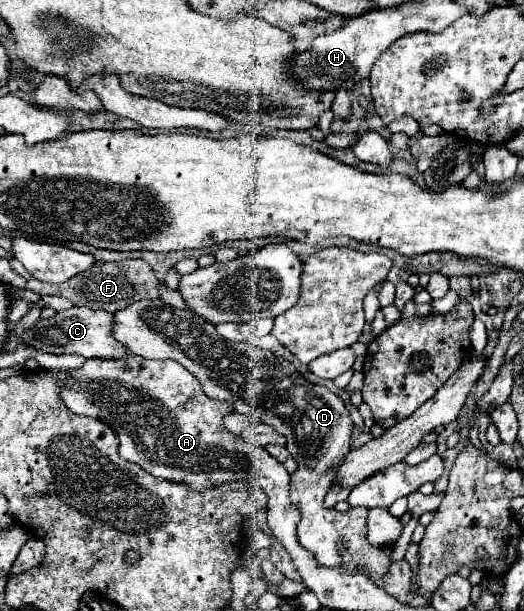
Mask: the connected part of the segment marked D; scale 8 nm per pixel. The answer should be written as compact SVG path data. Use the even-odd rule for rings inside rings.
M145 299L129 305L127 309L121 309L113 313L113 325L111 333L121 345L125 345L133 355L141 355L145 359L173 359L181 363L187 371L191 371L203 385L203 391L207 397L213 397L217 401L227 401L235 407L237 413L249 413L257 415L265 425L271 425L277 433L287 437L287 449L289 453L299 461L299 469L291 475L291 501L301 511L301 521L297 525L297 539L301 547L305 547L309 553L313 553L319 567L343 567L345 573L357 573L357 569L363 569L369 573L371 581L379 587L383 587L383 577L389 573L391 567L391 553L393 547L381 547L371 545L367 541L367 509L365 511L331 511L323 505L323 497L327 495L335 465L349 453L351 449L351 433L353 433L353 421L349 417L349 411L341 397L331 393L327 387L313 385L305 381L297 371L295 365L289 363L283 357L277 357L269 351L263 351L259 347L247 347L245 343L227 341L217 331L215 325L205 321L199 315L193 315L191 311L179 311L171 305L163 303L161 299Z

